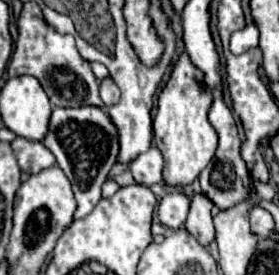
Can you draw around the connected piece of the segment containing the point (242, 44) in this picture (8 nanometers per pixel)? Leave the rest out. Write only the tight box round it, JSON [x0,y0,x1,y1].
[231,23,259,55]

